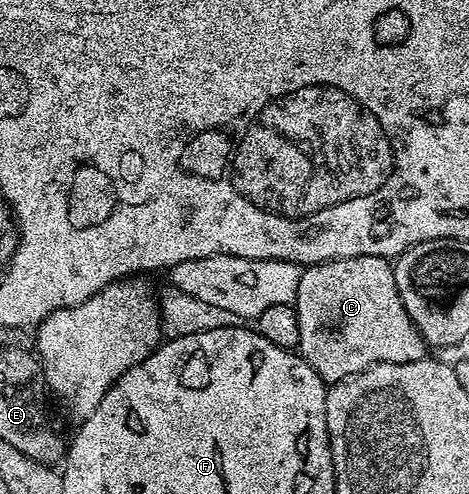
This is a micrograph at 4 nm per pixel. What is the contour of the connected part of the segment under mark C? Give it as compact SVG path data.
M354 256L304 267L293 307L301 326L298 355L328 385L374 364L417 362L428 355L427 341L401 302L388 257Z

